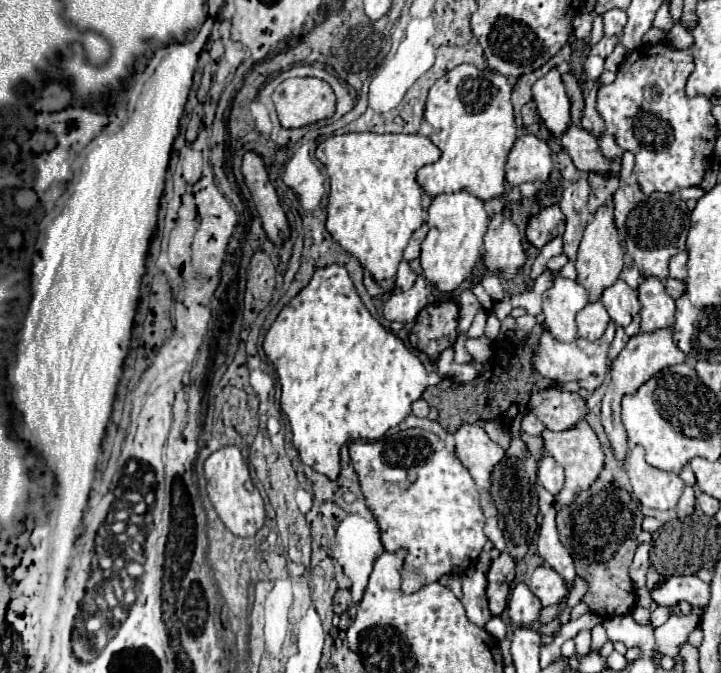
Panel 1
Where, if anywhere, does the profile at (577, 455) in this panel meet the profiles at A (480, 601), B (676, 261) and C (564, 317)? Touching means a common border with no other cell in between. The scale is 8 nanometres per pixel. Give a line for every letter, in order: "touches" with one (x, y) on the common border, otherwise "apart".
A: apart
B: apart
C: apart

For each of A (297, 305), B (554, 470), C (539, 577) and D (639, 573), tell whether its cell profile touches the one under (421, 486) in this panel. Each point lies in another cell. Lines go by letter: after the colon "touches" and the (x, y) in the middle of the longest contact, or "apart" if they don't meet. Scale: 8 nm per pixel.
A: touches (367, 440)
B: apart
C: apart
D: apart

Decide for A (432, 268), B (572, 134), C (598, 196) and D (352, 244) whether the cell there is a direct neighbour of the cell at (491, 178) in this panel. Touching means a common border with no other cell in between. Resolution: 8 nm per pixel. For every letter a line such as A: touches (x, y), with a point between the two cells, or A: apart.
A: touches (458, 191)
B: apart
C: apart
D: touches (428, 163)

